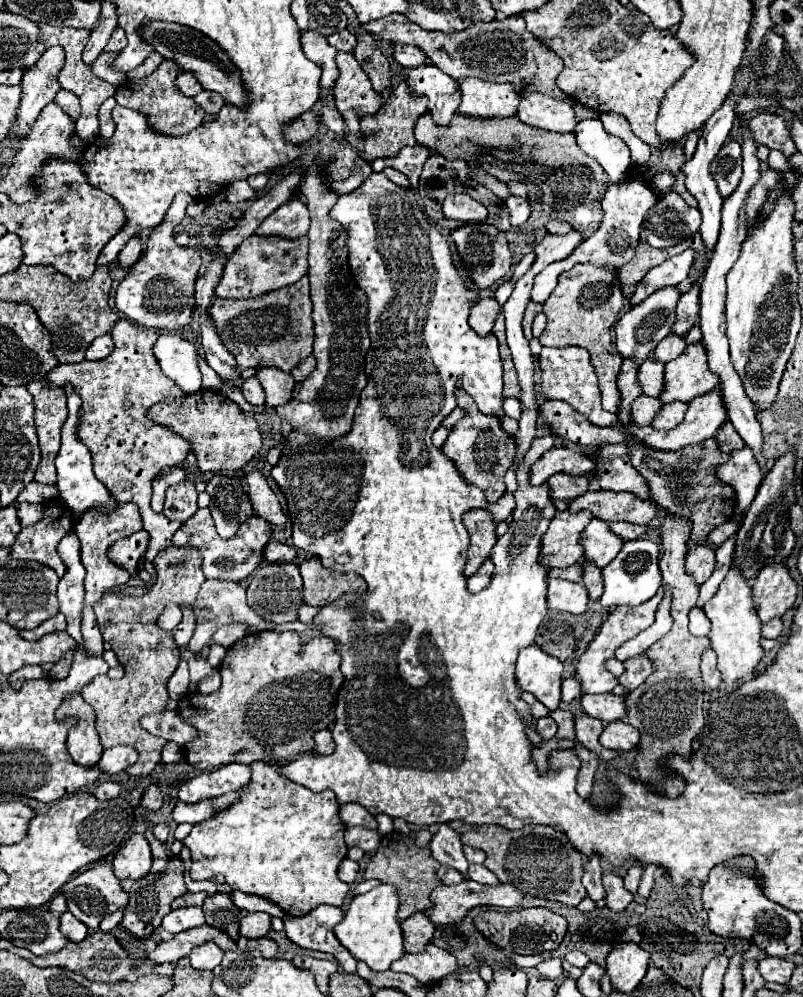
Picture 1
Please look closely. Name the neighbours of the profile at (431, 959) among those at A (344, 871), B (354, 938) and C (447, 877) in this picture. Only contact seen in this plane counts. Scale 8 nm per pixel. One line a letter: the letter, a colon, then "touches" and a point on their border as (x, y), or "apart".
A: apart
B: touches (396, 959)
C: apart

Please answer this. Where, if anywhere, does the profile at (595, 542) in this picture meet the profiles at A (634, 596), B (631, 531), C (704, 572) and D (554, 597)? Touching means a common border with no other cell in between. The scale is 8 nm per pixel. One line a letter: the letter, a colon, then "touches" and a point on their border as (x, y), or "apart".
A: touches (615, 556)
B: touches (614, 533)
C: apart
D: apart

